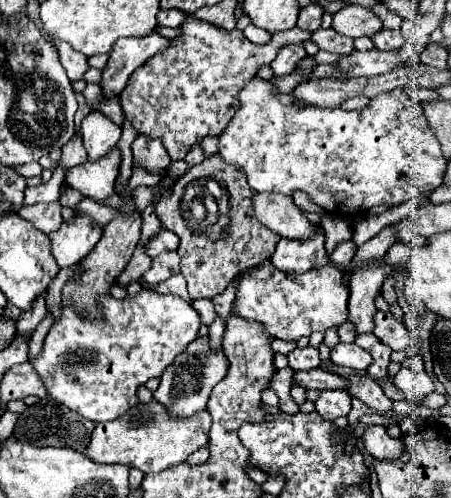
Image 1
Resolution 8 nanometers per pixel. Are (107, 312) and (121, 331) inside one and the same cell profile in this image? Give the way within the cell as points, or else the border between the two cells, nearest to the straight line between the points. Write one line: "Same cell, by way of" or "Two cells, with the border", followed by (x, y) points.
Same cell, by way of (115, 322)

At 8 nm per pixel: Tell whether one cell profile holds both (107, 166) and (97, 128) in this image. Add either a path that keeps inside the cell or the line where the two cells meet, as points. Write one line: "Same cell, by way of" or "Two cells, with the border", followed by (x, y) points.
Two cells, with the border (88, 162), (98, 162), (100, 159), (102, 159), (102, 157), (105, 157), (107, 154), (109, 154), (110, 151), (113, 151), (114, 147), (117, 147)

